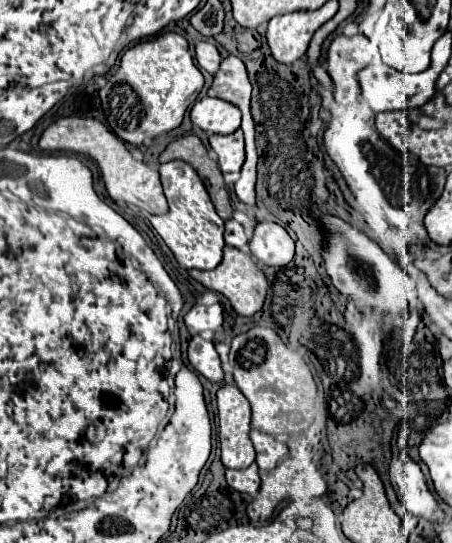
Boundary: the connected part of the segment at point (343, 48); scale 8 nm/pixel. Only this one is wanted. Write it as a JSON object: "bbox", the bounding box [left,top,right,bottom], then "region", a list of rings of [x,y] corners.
{"bbox":[327,35,373,105],"region":[[[337,35],[327,51],[327,71],[335,83],[335,101],[349,105],[359,97],[357,73],[373,61],[373,49],[365,35]]]}

